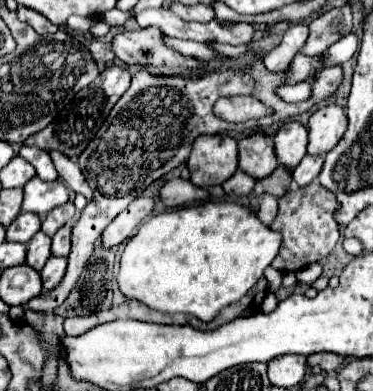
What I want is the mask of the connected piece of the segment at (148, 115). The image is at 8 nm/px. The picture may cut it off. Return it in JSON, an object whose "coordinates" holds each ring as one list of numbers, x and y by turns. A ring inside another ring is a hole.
{"coordinates":[[257,61,251,65,251,69,245,69,241,73,233,71,215,71,207,75,197,77,155,77,147,73,147,69,139,69,137,75,131,81,131,87,127,93,115,103,109,117,105,119,105,125,97,131,95,139,83,149,83,153,77,157,77,163,81,171,85,173,85,179,89,181,89,187,93,189,93,201,87,203,87,207,81,211,81,215,73,223,71,233,71,253,67,257,69,267,65,273,65,281,57,285,53,291,43,291,37,299,31,299,27,307,37,313,51,313,57,309,77,283,77,277,81,275,81,269,85,261,89,261,95,241,101,237,103,229,143,191,169,173,171,169,183,165,191,153,191,145,201,135,215,135,225,131,253,131,257,127,269,127,273,123,285,121,289,117,295,117,299,113,309,111,313,105,317,105,321,99,335,93,343,79,341,67,327,67,321,73,317,73,317,81,313,87,313,97,305,103,285,103,275,95,275,89,283,85,285,73,269,73,263,65,263,61],[233,95,255,95,259,101,263,101,267,107,271,107,275,113,271,117,253,119,247,123,227,123,213,115,213,105,219,97,233,97],[125,151,135,151,135,161,125,161]]}

